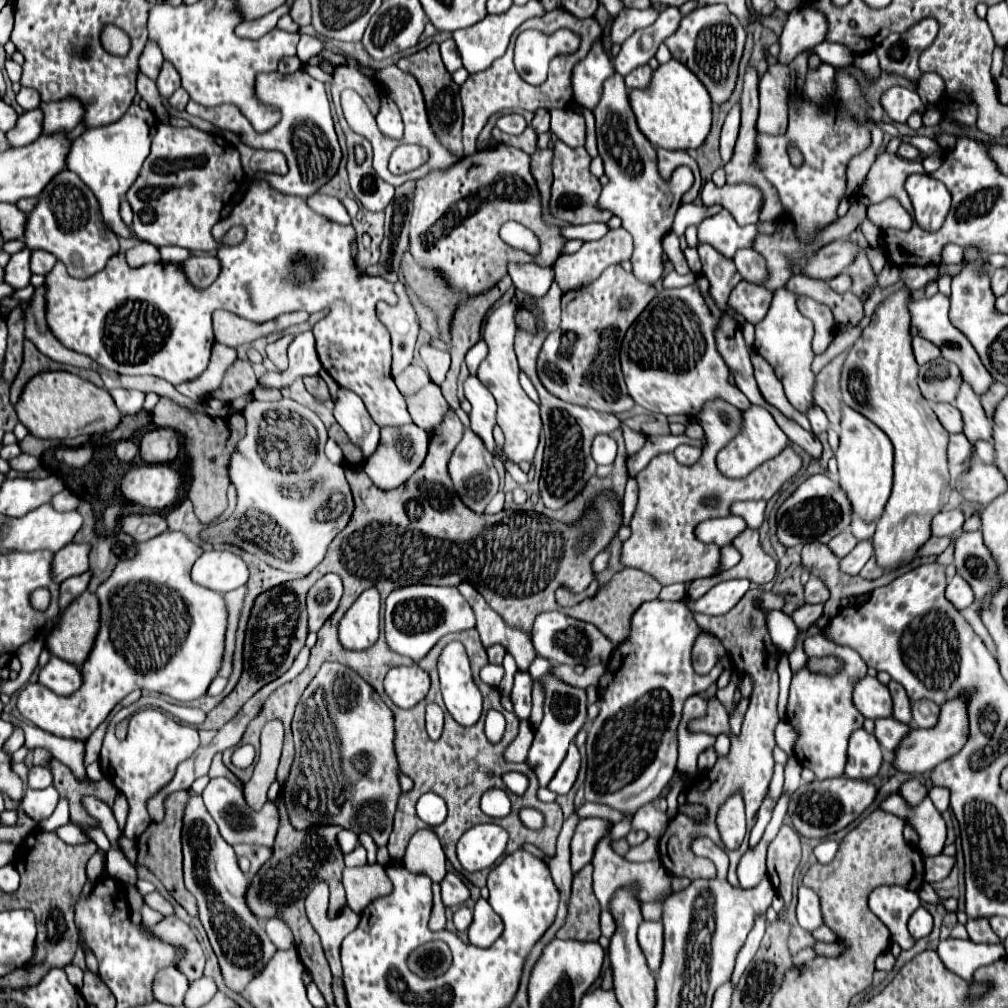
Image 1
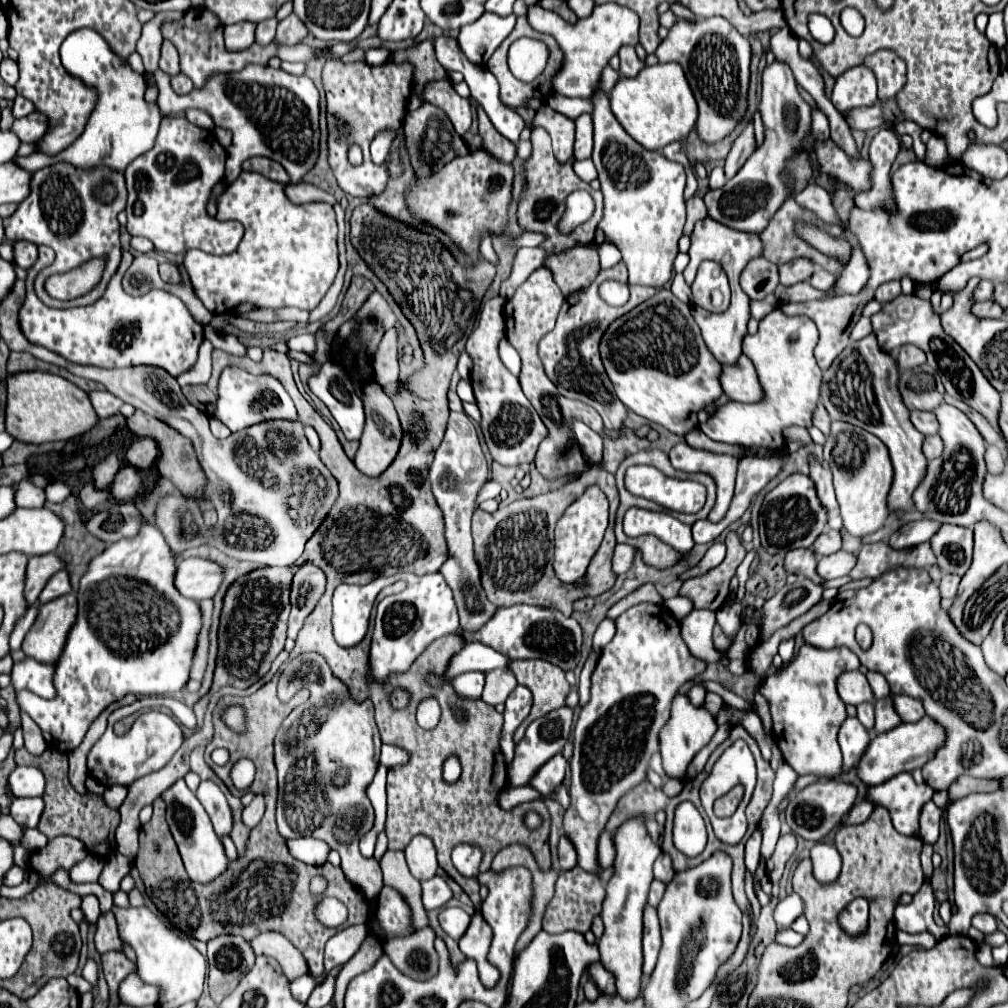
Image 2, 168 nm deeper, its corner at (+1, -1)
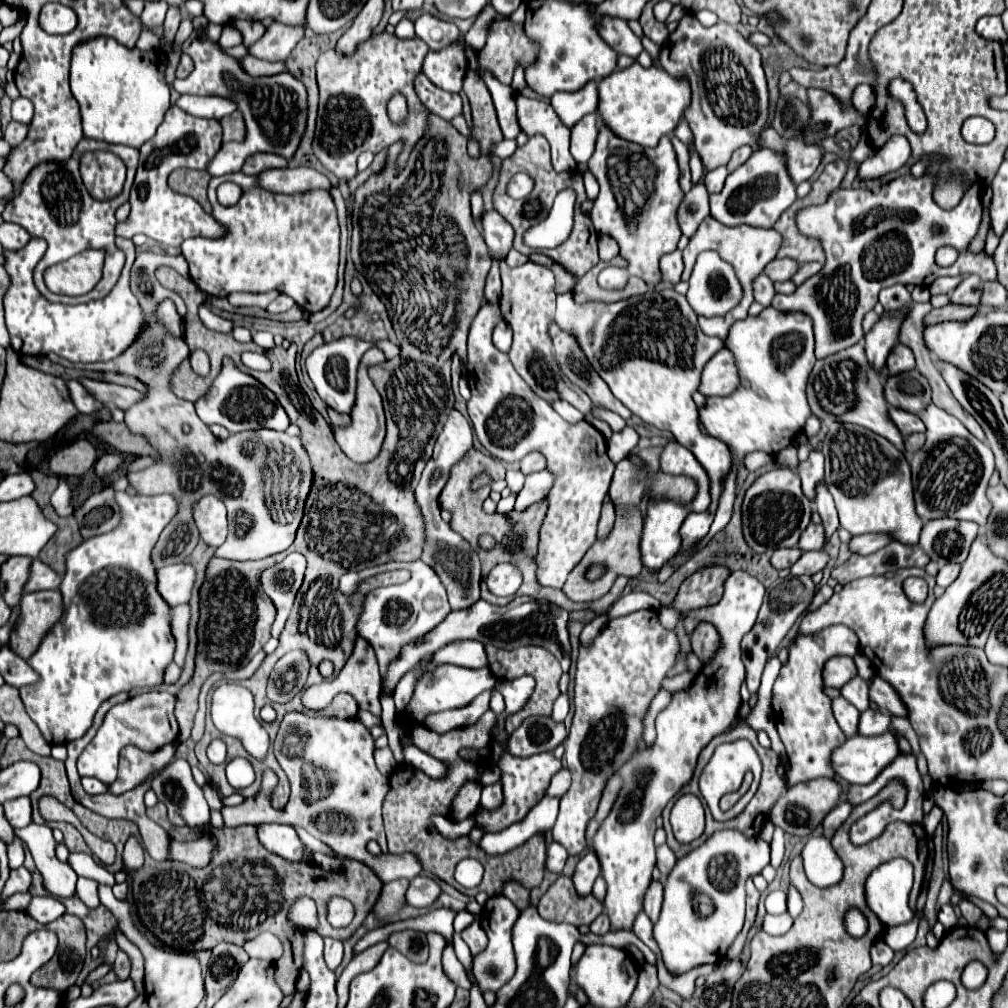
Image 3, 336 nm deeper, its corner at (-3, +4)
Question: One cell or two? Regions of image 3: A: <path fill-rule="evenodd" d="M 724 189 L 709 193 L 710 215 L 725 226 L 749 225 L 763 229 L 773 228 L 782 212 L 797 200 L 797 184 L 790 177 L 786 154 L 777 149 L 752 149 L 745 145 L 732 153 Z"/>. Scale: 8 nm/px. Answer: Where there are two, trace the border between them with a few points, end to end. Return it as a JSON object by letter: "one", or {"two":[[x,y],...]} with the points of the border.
{"A":{"two":[[754,151],[742,163],[729,173]]}}

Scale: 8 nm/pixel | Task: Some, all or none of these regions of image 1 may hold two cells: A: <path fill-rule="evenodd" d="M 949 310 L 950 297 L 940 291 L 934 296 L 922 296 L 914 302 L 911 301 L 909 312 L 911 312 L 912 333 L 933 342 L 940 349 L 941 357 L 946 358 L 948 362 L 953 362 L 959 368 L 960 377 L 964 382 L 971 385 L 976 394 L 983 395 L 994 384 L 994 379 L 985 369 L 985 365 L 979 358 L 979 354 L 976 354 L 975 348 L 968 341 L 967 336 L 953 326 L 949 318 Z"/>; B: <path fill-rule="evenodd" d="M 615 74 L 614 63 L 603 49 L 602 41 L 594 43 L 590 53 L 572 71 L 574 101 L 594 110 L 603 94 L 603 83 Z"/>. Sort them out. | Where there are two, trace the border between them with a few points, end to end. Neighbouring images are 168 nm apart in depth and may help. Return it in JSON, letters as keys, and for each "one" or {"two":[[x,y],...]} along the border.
{"A":"one","B":"one"}

